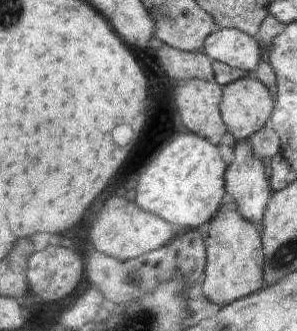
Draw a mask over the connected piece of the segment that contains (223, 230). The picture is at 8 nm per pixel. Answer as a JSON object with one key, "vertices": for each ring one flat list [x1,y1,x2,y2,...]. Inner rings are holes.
{"vertices":[[234,200,221,206,221,210,209,222,208,236,204,241,207,247,208,262,207,268,204,269,203,297,207,298,209,303,213,302,222,307,247,294,256,293,262,288,264,282,263,233,259,230,259,226,255,226,253,222,249,222,241,215]]}

